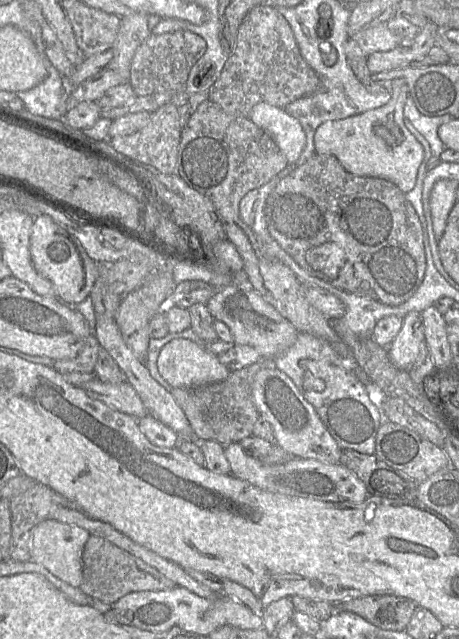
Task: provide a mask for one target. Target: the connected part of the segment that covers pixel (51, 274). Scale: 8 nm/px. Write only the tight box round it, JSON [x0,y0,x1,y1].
[30,215,98,306]

